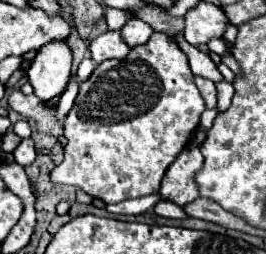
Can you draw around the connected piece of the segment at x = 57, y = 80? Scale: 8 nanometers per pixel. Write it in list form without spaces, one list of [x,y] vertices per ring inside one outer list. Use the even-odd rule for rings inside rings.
[[[57,39],[43,45],[27,71],[35,95],[43,101],[51,101],[55,95],[63,93],[71,77],[71,65],[73,51],[67,39]]]

